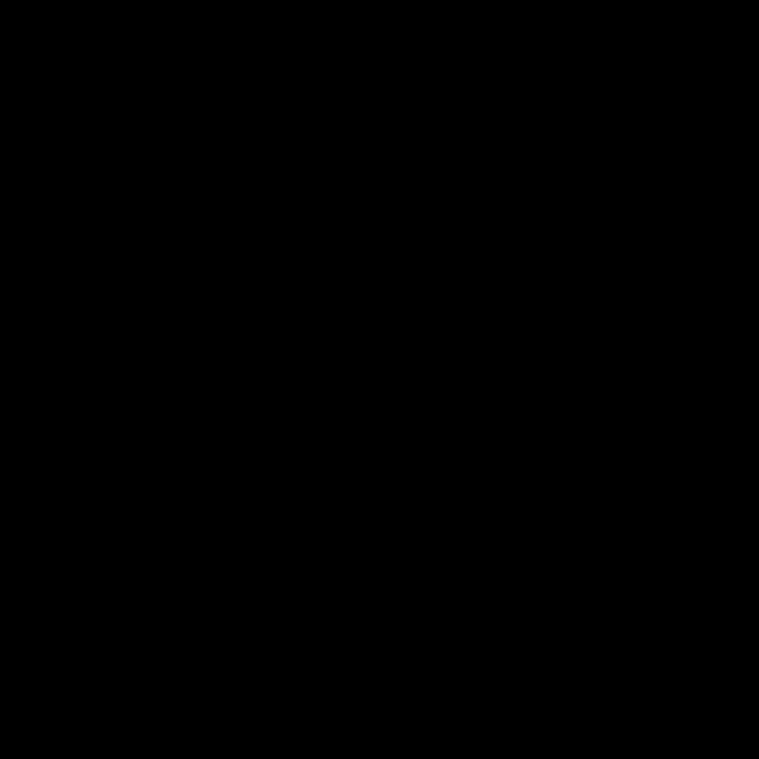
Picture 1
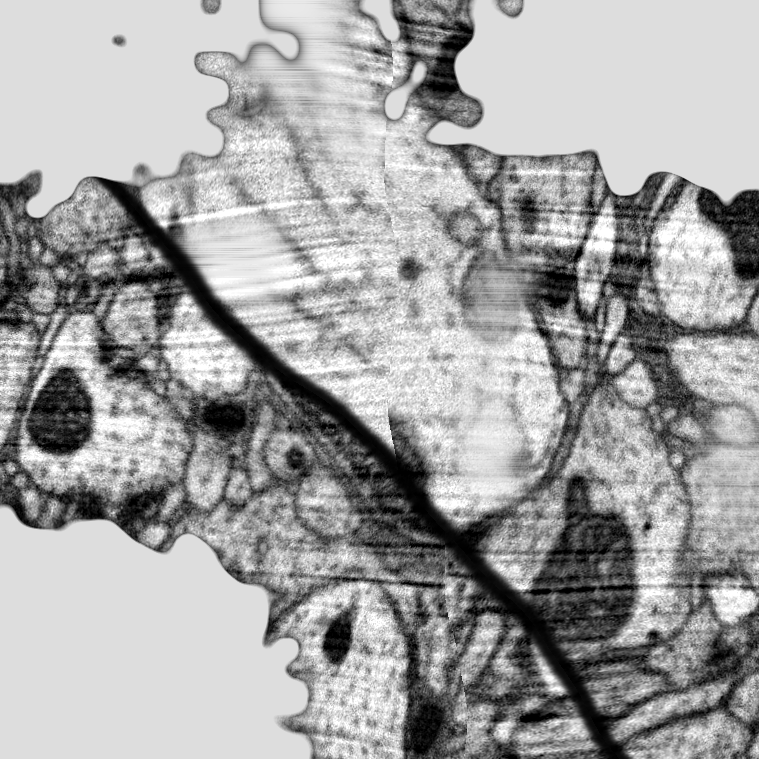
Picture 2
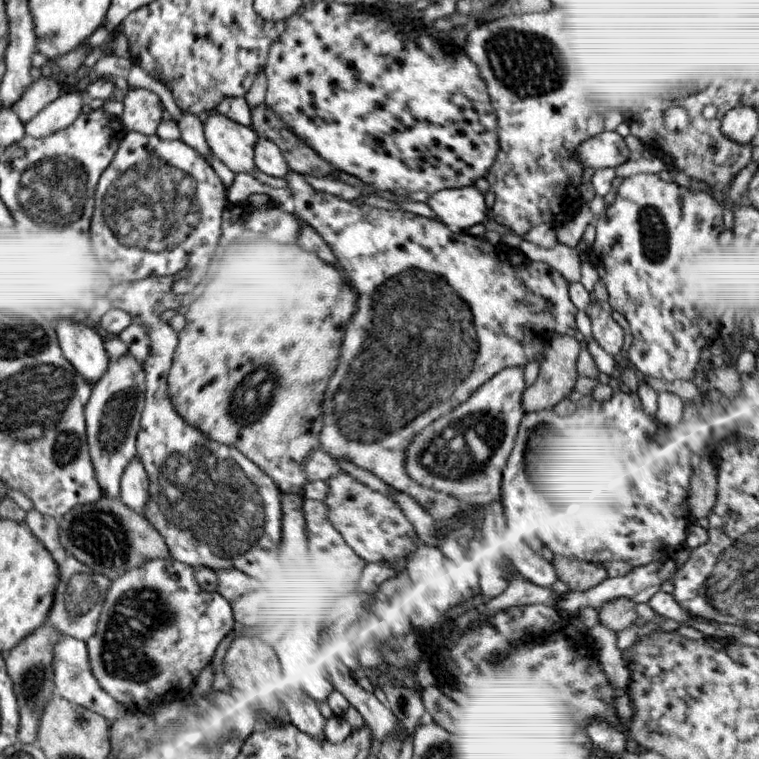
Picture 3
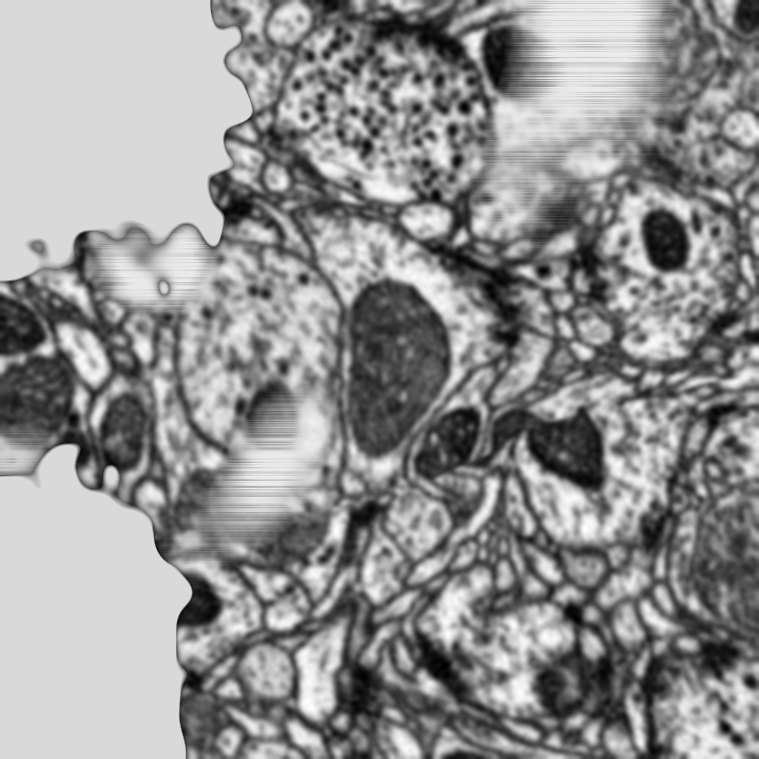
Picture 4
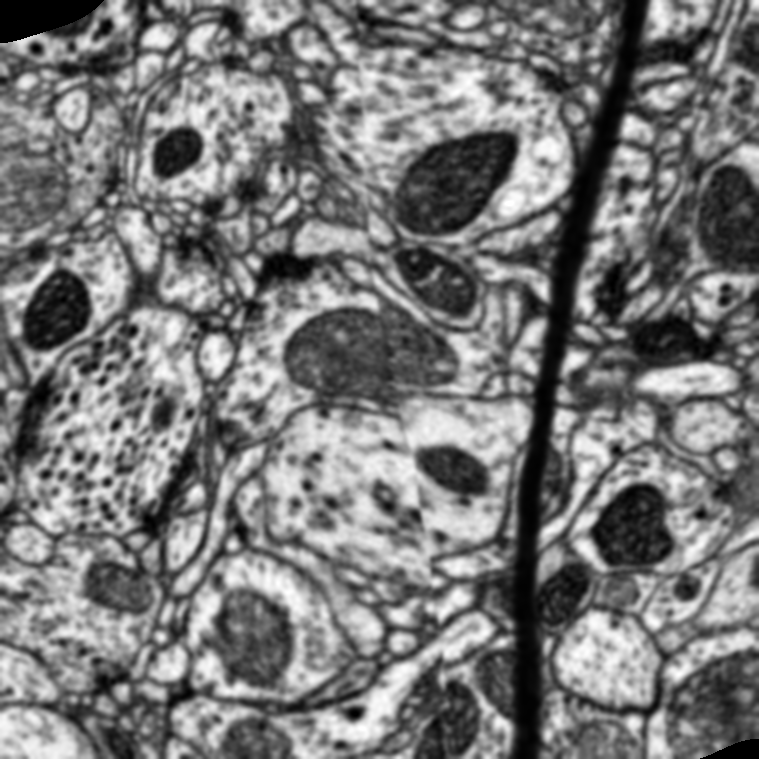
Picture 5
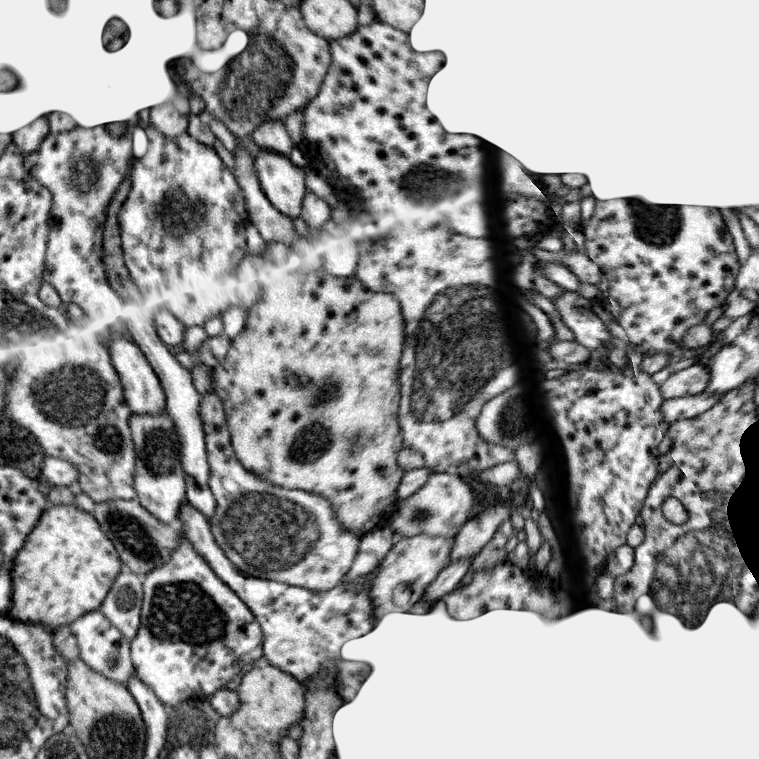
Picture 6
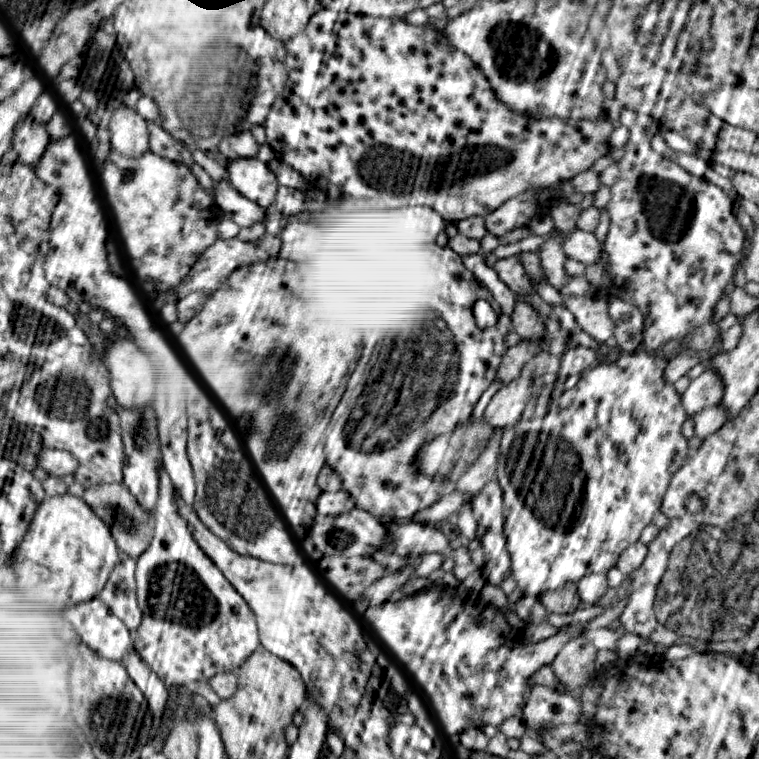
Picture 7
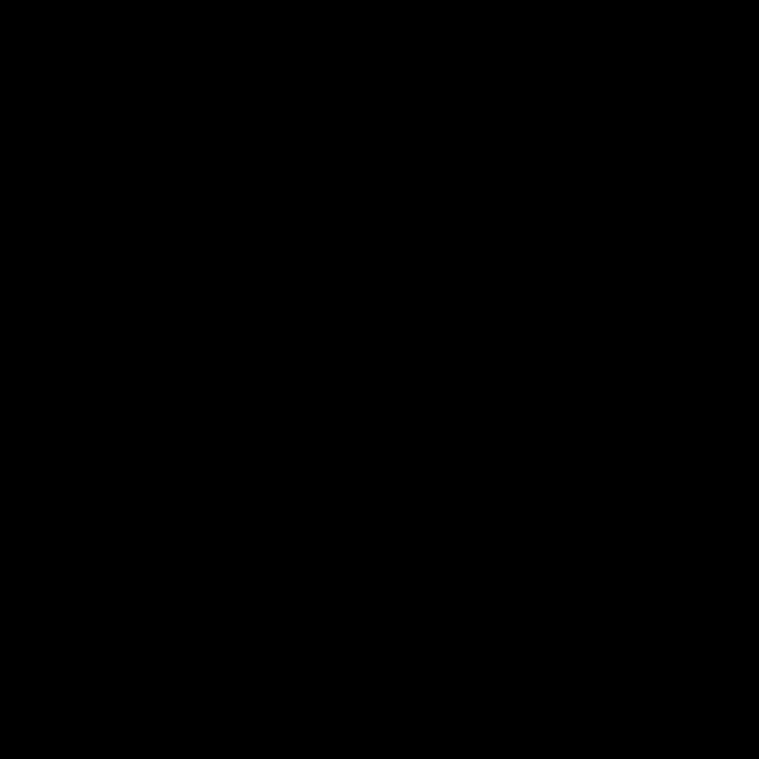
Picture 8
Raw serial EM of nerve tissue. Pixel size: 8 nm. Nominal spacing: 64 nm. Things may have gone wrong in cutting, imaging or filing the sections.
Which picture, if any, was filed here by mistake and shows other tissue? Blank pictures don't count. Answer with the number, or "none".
2

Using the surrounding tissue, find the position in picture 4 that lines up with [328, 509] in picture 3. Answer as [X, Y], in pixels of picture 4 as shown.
[390, 514]

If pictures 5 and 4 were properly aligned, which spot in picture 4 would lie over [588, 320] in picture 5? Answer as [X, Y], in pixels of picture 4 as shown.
[406, 627]

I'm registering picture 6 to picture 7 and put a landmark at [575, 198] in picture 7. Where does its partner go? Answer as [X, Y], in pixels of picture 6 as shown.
[553, 192]

